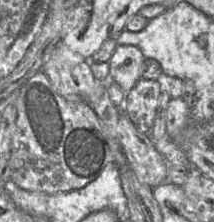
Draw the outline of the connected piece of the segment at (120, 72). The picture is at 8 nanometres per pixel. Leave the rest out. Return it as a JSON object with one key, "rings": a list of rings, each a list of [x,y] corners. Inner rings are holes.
{"rings":[[[117,45],[109,62],[110,81],[115,82],[124,92],[131,90],[141,79],[146,57],[142,51],[133,45]]]}

